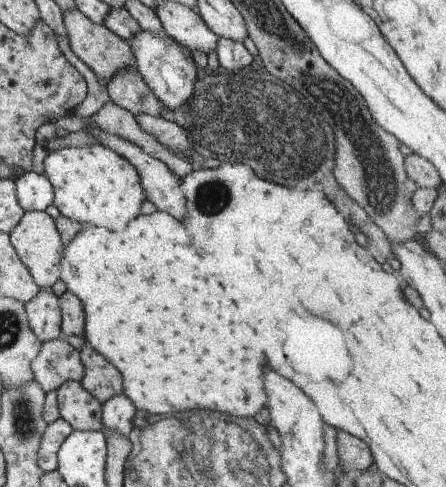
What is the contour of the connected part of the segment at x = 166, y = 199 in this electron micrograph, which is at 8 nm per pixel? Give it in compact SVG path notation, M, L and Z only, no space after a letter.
M88 126L85 130L92 132L98 138L100 145L112 149L116 154L124 157L136 168L136 172L138 172L138 176L140 176L142 182L142 188L144 188L144 194L146 194L146 199L150 200L159 211L171 214L176 220L184 220L184 216L186 216L186 196L184 196L184 192L180 188L181 178L178 178L166 164L160 162L160 160L156 160L156 158L152 158L150 154L144 152L142 148L138 148L136 144L130 144L128 140L120 140L118 136L106 134L98 126Z

